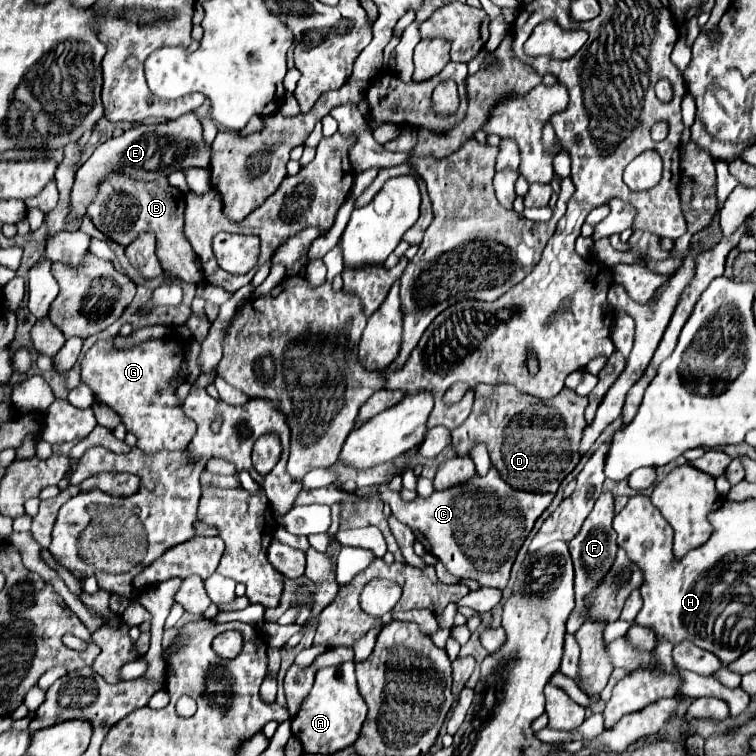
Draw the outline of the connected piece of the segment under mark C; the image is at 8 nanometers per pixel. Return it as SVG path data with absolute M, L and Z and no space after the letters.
M491 468L487 476L477 476L443 492L433 492L429 498L403 502L397 494L399 492L391 492L383 498L383 502L389 504L391 514L409 524L417 540L437 556L453 576L473 578L489 588L507 586L519 548L535 520L553 500L553 494L533 494L511 488L501 480L495 468Z

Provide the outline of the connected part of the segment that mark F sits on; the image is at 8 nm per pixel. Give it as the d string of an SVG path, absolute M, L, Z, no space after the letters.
M605 492L597 498L595 508L591 510L591 514L587 516L587 520L583 522L583 528L579 530L579 534L569 542L569 550L571 550L571 558L575 564L575 610L571 612L569 620L567 620L567 632L575 634L577 628L585 622L587 612L585 612L585 604L583 598L597 586L597 582L609 572L609 566L615 560L615 552L617 552L617 534L613 530L613 516L615 516L615 498L611 492Z

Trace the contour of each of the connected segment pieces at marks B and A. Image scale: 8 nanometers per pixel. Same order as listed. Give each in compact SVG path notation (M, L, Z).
M111 174L101 184L95 202L87 210L93 224L105 236L109 236L121 246L131 244L143 232L153 232L157 236L159 260L163 264L163 270L177 274L183 282L197 284L203 280L203 274L197 256L193 254L193 248L189 246L189 240L183 234L185 226L183 212L185 212L185 194L173 188L167 182L167 178L159 178L155 182L141 182L127 178L123 174Z
M343 662L339 666L323 668L317 672L313 690L305 698L299 714L291 720L293 736L299 738L305 752L333 754L337 750L351 746L357 740L365 716L367 706L357 690L355 666L353 662Z

